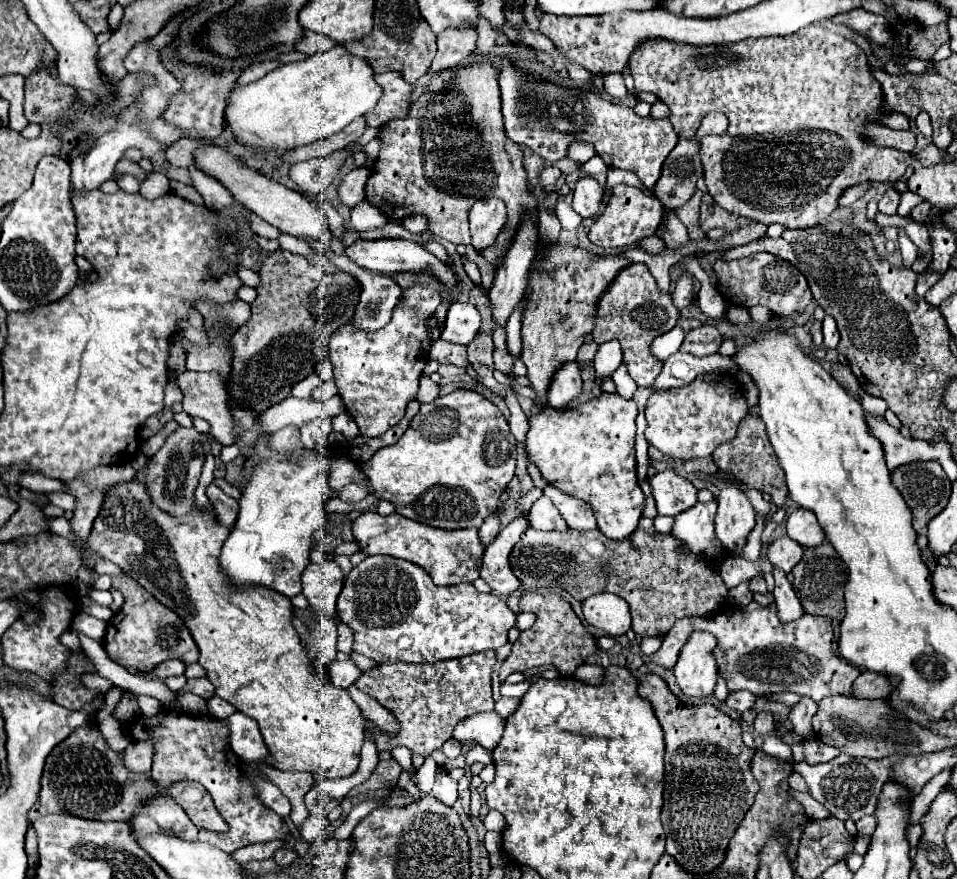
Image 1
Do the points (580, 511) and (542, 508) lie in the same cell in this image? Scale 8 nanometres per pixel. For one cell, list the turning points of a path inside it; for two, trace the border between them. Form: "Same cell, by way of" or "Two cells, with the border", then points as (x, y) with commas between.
Two cells, with the border (543, 495), (550, 498), (552, 504), (558, 509), (558, 512), (562, 515), (569, 528)

